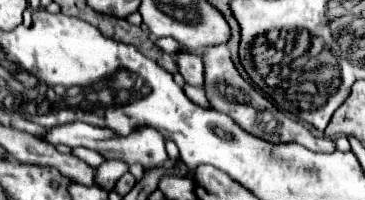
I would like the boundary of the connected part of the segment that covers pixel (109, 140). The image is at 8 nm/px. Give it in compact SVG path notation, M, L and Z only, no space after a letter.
M70 122L70 124L62 124L62 126L54 126L50 128L44 136L40 136L44 142L52 144L52 146L58 146L58 144L66 144L70 148L76 148L76 146L84 146L84 148L90 148L90 150L96 150L100 152L106 160L112 160L112 158L120 158L120 160L126 160L128 164L134 164L134 162L140 162L144 168L148 166L160 166L162 162L168 160L166 156L166 148L164 148L164 138L156 132L156 130L136 130L134 134L126 136L126 138L118 138L116 134L110 134L110 130L102 130L102 128L96 128L96 126L90 126L86 122Z

